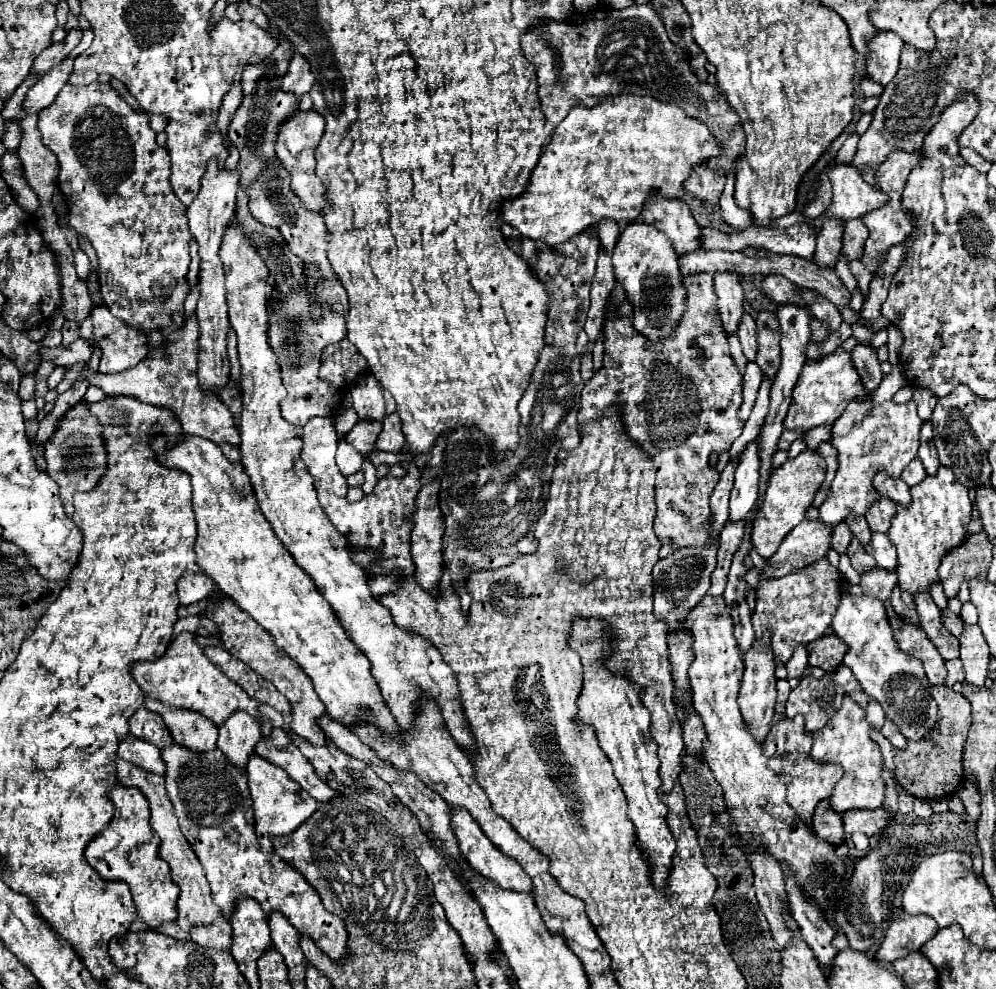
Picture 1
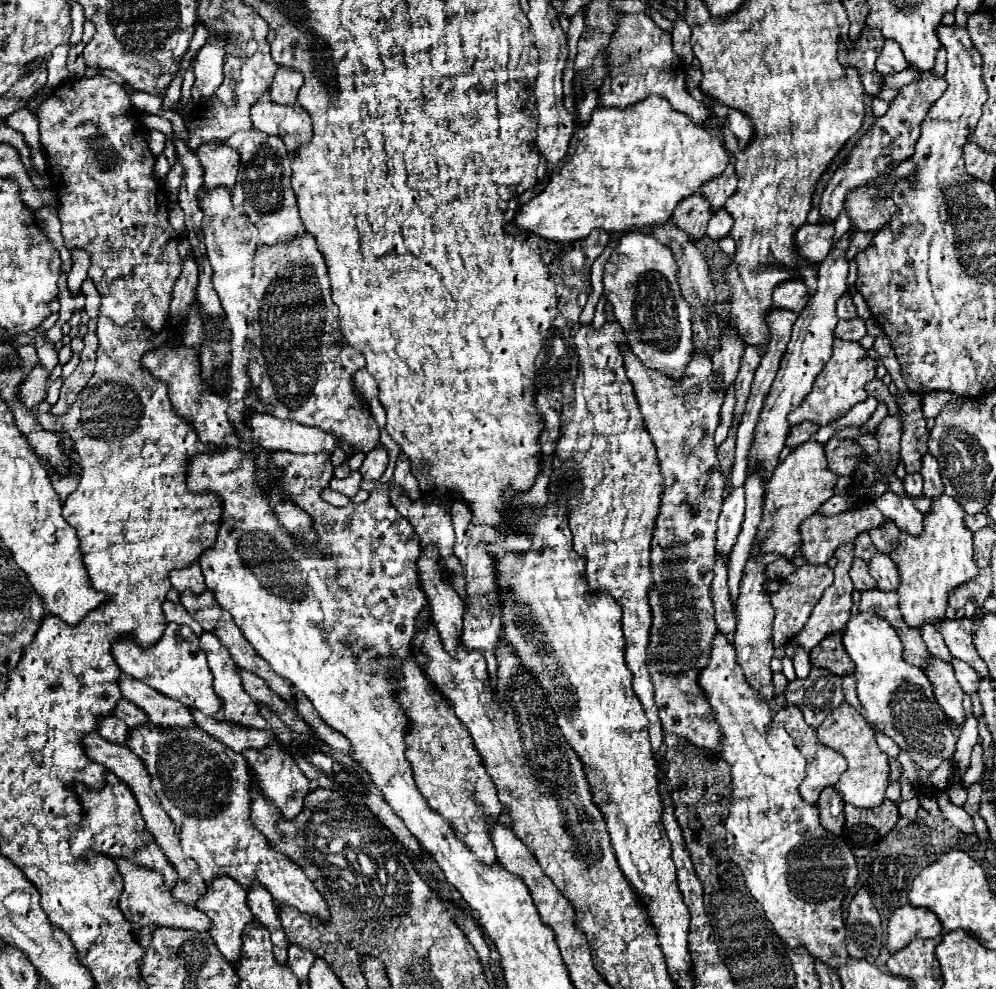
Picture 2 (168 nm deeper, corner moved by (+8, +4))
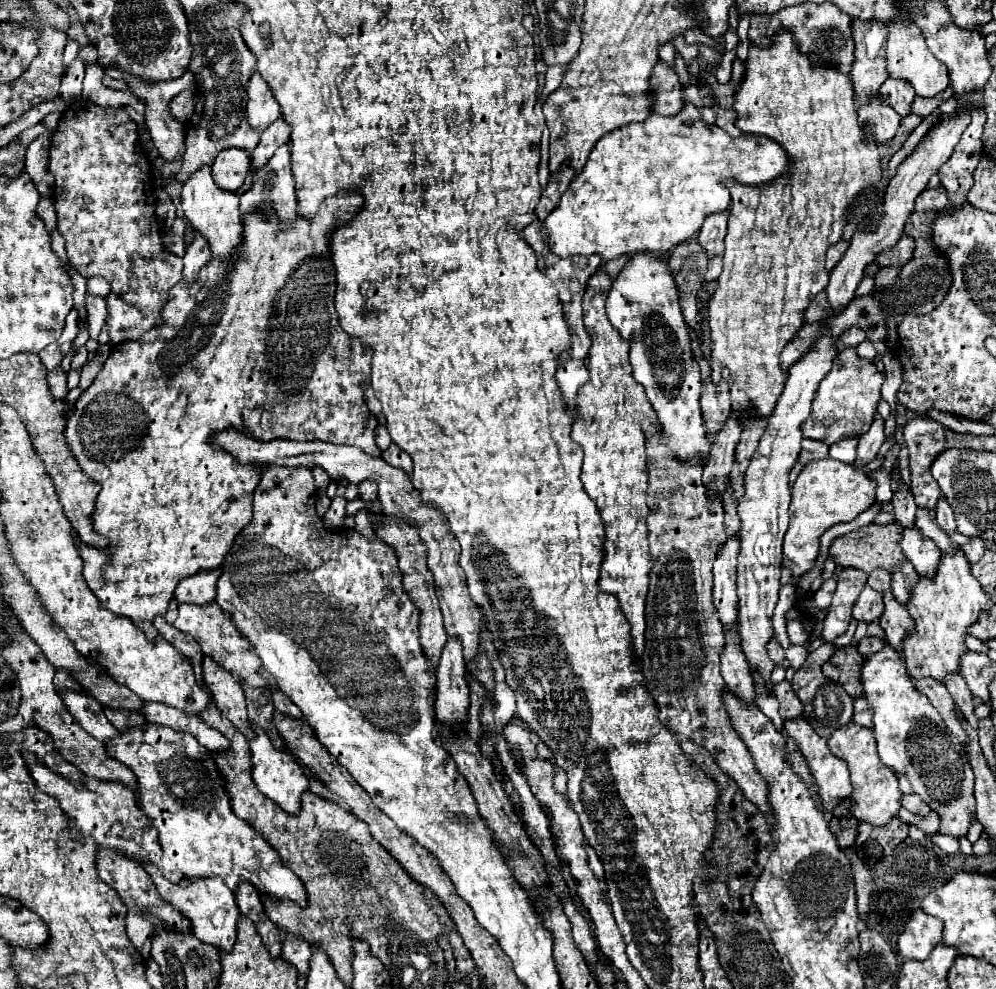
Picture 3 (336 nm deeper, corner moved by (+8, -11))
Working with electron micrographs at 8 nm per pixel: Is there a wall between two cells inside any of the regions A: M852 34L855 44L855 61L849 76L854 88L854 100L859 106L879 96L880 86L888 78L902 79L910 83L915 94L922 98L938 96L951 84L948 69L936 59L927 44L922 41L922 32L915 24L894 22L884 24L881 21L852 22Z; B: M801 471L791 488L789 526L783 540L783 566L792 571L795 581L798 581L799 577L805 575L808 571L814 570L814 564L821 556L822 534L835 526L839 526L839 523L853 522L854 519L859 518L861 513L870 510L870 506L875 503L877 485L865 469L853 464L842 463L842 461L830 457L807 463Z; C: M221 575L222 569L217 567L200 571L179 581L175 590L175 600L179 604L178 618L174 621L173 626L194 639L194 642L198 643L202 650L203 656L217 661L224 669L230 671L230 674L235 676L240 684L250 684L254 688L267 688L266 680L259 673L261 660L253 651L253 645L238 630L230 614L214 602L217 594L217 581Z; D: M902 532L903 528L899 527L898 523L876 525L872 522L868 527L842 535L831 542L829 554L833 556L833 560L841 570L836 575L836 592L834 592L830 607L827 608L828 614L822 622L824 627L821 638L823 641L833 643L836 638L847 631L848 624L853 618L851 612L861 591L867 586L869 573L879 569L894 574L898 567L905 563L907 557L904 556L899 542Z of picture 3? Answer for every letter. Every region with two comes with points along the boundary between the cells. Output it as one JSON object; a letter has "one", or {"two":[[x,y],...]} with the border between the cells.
{"A":{"two":[[886,24],[886,70],[891,77]]},"B":"one","C":{"two":[[213,601],[203,604],[178,603]]},"D":{"two":[[840,568],[849,566],[858,568],[868,574]]}}

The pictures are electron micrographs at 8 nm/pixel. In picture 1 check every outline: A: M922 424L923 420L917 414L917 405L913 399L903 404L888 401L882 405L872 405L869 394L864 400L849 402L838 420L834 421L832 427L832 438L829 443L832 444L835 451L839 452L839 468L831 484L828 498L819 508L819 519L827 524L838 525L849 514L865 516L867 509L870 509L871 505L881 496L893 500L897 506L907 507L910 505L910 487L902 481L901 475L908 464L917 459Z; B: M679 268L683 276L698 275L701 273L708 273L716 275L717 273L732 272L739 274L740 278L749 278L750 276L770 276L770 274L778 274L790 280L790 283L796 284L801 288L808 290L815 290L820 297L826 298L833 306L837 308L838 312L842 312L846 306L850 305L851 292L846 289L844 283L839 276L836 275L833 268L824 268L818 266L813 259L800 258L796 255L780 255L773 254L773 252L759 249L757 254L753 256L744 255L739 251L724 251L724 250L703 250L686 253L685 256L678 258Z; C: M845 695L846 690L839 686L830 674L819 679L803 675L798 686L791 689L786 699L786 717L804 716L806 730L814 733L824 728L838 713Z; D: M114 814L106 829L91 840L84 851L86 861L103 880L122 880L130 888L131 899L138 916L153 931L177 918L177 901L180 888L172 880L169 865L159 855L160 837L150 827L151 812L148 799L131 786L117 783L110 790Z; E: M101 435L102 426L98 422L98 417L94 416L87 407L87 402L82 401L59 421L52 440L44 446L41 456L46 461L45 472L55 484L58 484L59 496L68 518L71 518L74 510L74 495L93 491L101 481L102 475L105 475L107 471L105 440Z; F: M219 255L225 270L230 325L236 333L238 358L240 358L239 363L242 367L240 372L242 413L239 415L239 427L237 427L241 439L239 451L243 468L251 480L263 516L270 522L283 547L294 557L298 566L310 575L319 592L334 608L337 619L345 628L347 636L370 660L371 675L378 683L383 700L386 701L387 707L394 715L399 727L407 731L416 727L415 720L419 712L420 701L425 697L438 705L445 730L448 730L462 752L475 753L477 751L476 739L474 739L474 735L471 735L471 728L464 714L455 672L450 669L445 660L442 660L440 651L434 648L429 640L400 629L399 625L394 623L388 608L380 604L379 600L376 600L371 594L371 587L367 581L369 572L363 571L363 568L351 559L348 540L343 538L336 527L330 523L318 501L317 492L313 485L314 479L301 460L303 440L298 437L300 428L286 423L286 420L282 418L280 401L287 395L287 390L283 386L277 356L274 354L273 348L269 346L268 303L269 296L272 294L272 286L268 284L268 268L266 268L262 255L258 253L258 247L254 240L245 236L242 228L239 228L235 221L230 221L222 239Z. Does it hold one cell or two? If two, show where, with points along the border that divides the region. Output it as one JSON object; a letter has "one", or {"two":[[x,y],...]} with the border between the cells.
{"A":{"two":[[900,478],[888,475],[883,470],[879,471],[873,477],[872,485],[881,495]]},"B":"one","C":"one","D":"one","E":"one","F":"one"}

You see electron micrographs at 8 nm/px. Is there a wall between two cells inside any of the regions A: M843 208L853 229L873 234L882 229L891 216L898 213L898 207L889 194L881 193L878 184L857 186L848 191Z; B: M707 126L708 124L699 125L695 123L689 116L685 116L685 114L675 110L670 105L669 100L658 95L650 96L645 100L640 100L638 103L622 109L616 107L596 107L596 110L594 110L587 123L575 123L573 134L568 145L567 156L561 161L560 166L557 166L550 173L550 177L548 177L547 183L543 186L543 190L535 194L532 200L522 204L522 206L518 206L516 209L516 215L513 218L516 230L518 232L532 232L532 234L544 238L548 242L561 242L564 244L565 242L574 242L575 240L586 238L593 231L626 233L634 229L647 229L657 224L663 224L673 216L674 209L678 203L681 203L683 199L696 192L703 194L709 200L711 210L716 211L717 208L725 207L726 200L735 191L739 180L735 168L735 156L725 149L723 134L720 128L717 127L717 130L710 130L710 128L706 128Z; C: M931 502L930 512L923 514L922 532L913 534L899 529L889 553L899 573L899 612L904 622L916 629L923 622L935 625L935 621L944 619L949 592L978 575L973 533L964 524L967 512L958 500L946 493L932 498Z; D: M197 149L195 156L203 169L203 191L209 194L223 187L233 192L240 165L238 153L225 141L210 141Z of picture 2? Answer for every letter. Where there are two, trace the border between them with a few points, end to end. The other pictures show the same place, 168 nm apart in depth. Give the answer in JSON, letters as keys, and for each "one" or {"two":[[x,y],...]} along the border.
{"A":"one","B":{"two":[[730,153],[725,168],[717,175],[708,179],[699,188],[699,191]]},"C":"one","D":"one"}

